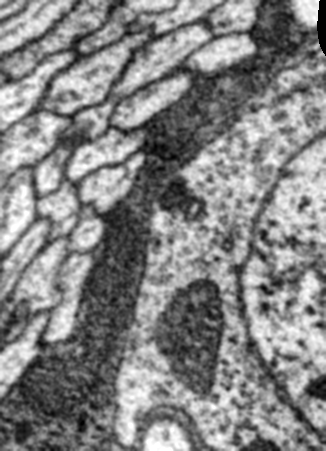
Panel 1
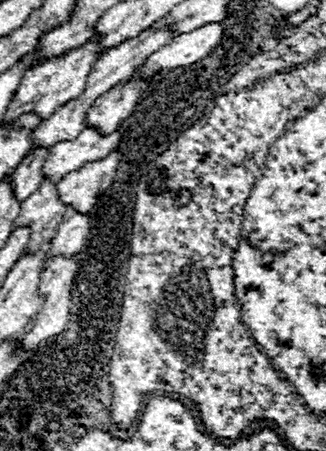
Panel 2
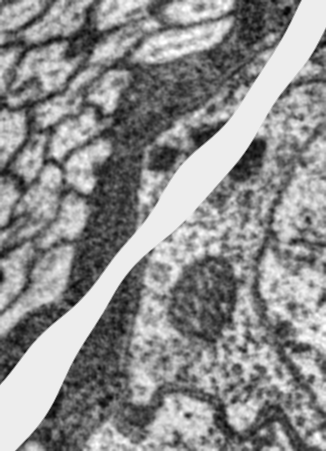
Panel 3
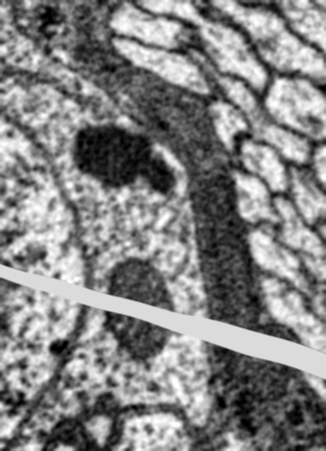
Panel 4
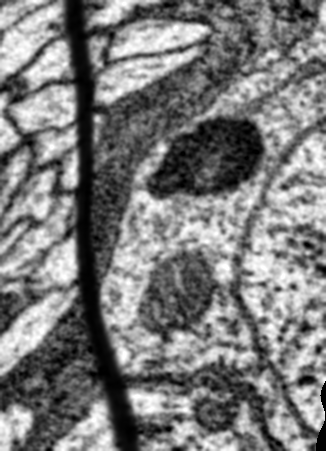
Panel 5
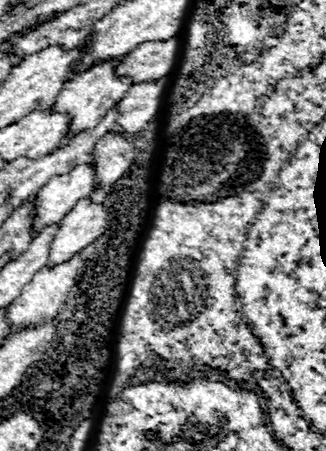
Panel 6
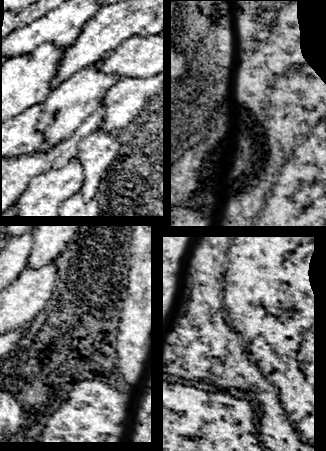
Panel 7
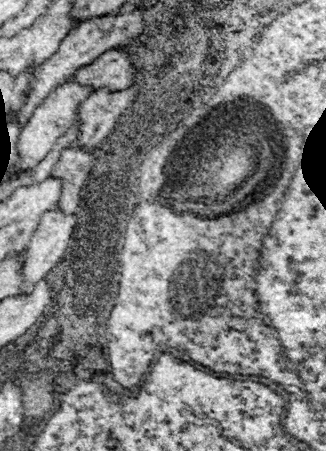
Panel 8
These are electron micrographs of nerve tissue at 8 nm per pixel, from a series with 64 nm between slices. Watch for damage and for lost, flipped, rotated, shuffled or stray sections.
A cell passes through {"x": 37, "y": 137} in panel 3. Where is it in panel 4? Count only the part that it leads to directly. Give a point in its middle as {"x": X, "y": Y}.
{"x": 314, "y": 206}

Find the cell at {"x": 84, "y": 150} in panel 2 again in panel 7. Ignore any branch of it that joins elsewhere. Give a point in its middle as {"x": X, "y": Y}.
{"x": 39, "y": 206}

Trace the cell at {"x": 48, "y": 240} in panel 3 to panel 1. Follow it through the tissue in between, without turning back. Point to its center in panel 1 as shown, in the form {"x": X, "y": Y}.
{"x": 91, "y": 230}

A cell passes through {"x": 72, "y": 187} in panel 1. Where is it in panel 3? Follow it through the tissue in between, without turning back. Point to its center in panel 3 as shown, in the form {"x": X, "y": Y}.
{"x": 41, "y": 201}

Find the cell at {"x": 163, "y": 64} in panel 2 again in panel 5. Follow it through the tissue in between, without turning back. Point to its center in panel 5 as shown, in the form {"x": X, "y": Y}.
{"x": 132, "y": 76}

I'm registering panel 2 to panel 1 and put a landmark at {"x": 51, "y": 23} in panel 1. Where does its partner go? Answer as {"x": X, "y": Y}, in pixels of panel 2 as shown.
{"x": 29, "y": 19}

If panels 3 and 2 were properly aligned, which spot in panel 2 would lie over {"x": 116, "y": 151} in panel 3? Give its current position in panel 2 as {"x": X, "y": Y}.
{"x": 111, "y": 175}

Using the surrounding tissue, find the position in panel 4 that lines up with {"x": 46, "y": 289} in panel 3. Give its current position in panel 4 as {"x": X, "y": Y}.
{"x": 279, "y": 311}

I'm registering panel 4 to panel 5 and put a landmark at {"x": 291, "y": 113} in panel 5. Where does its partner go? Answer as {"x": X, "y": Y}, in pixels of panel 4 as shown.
{"x": 39, "y": 111}

